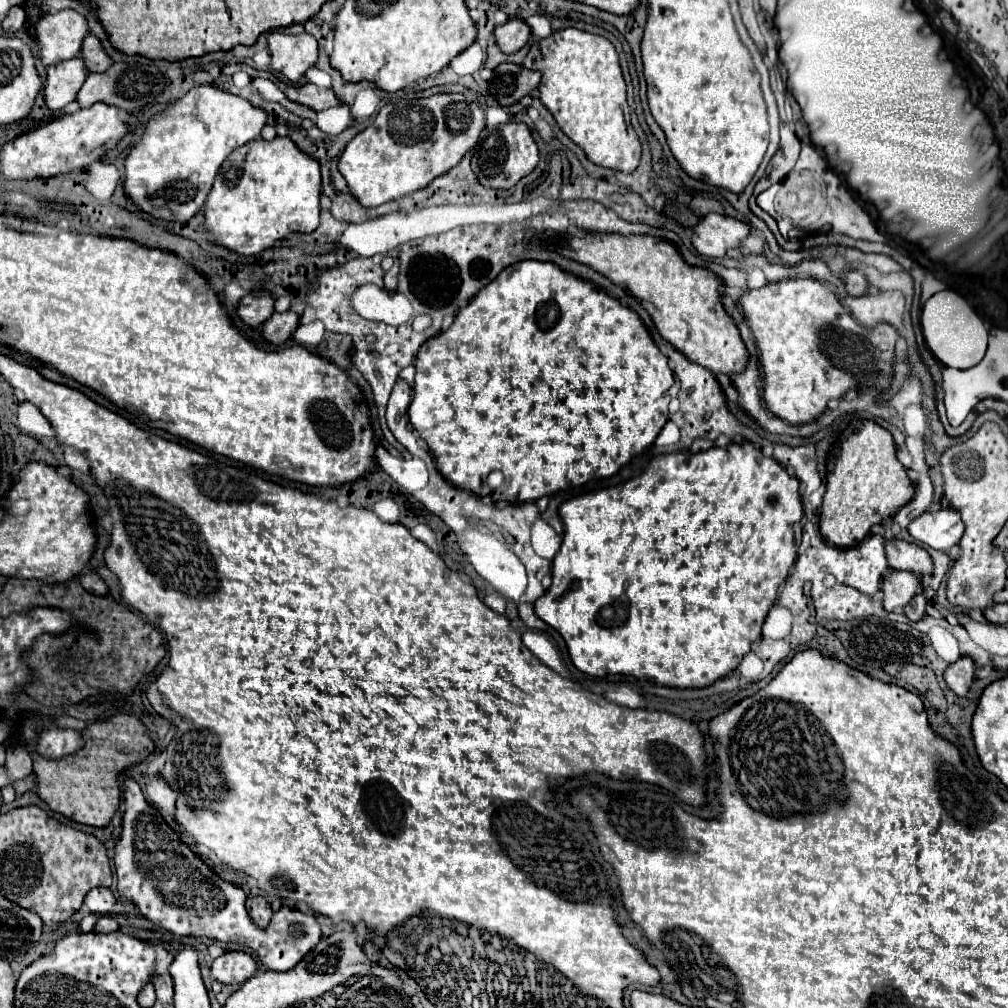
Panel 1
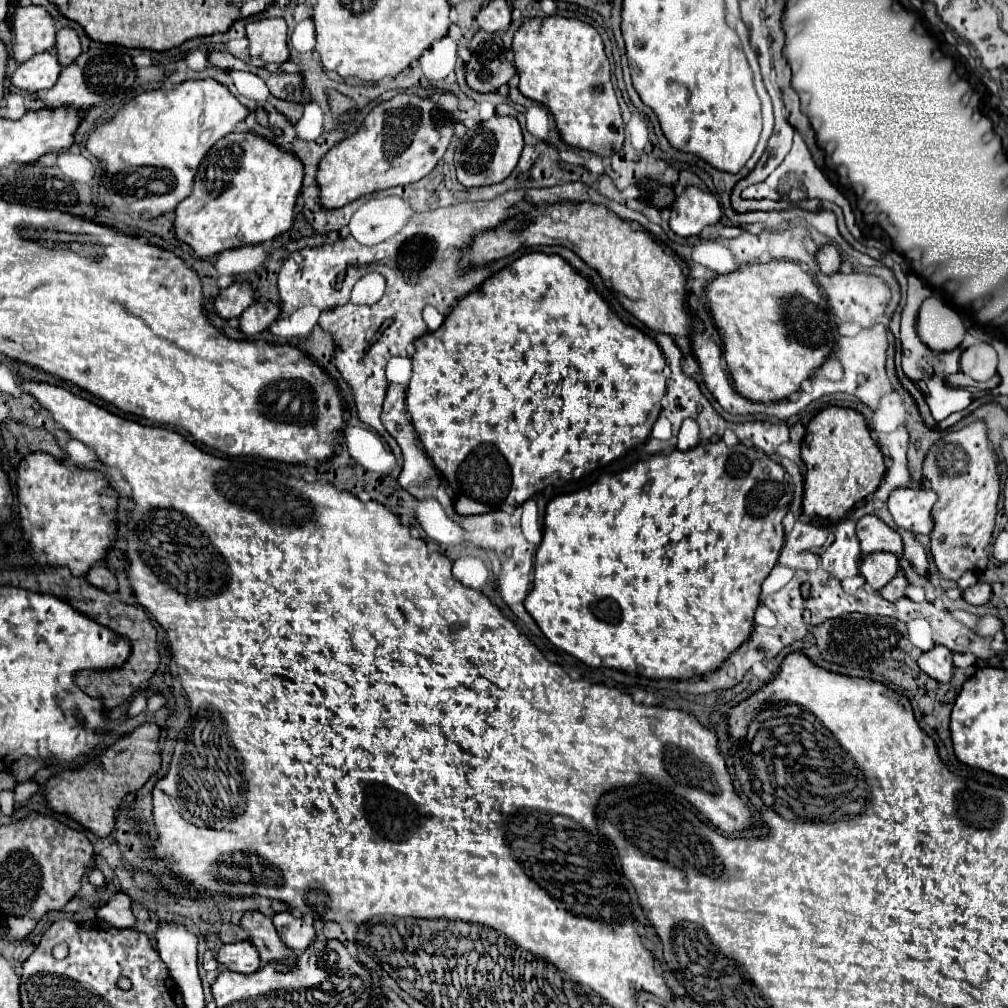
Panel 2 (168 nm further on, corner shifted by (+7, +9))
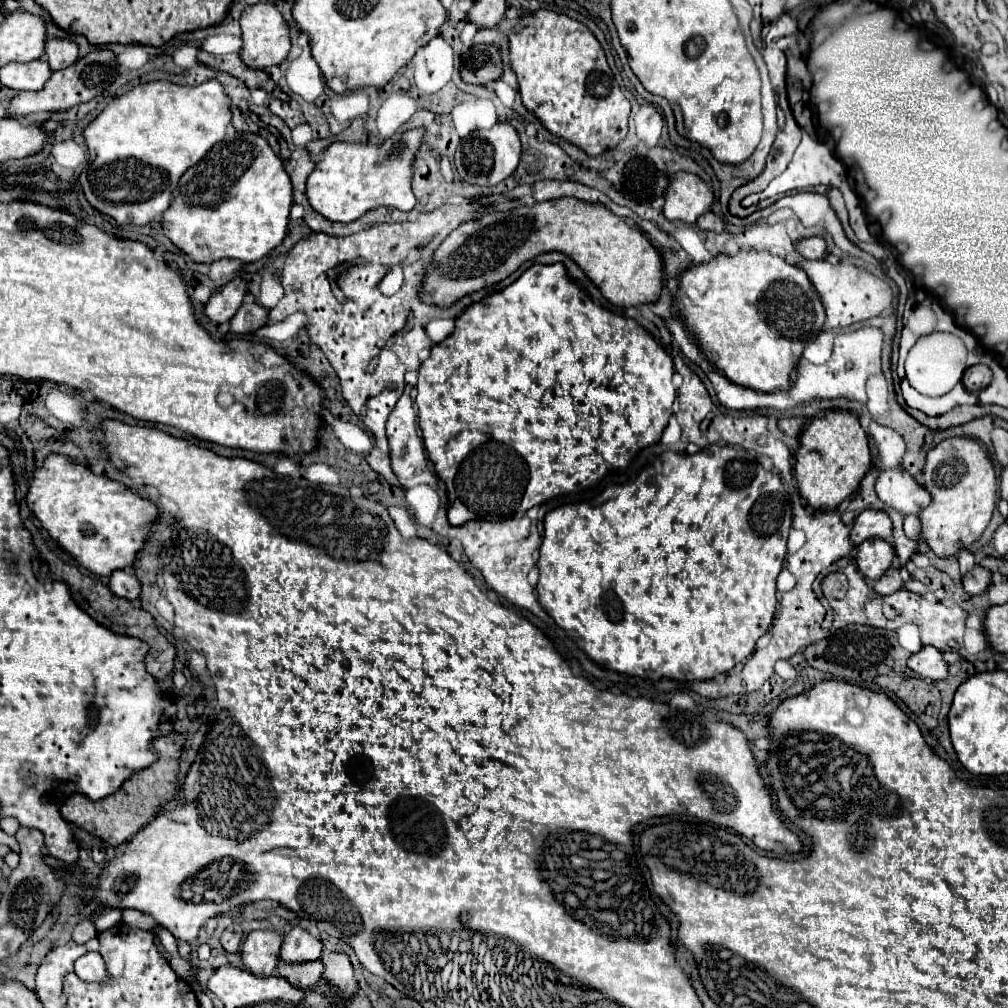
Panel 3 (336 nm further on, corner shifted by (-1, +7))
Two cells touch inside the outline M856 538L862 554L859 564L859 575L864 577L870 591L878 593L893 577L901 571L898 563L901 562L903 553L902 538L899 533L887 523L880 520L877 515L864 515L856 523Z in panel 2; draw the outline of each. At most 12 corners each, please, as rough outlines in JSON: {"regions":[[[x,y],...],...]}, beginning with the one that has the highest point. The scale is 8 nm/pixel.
{"regions":[[[877,515],[856,523],[863,556],[886,551],[902,559],[899,533]],[[886,551],[861,556],[859,575],[878,593],[901,571]]]}

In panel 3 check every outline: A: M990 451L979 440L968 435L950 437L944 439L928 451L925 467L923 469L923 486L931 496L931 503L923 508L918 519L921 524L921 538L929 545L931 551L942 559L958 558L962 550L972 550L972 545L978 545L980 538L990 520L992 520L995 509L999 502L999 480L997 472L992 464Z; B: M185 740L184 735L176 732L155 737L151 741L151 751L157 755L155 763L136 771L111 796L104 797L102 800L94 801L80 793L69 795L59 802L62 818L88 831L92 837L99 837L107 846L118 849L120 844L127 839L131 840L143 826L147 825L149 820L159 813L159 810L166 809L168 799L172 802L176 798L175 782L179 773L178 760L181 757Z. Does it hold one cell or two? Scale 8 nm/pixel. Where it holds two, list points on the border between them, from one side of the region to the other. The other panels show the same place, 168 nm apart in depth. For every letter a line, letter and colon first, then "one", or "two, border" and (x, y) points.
A: one
B: one

